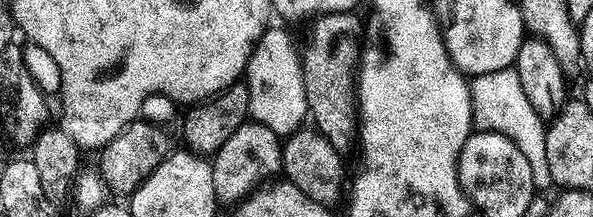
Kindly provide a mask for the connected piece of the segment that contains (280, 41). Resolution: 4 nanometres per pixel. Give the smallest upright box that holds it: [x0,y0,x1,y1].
[242,26,309,138]

